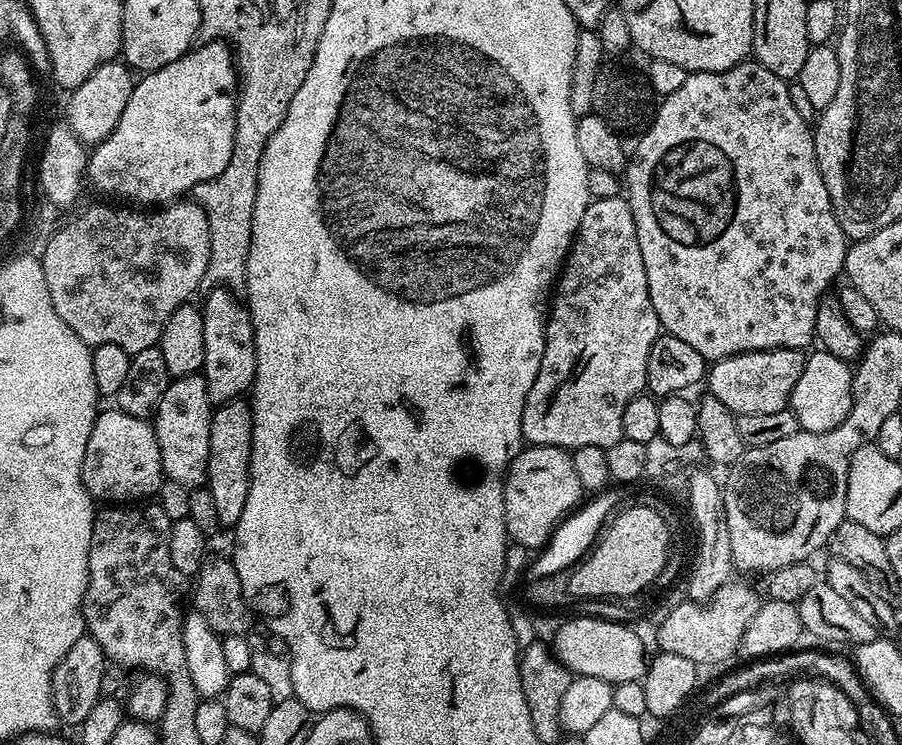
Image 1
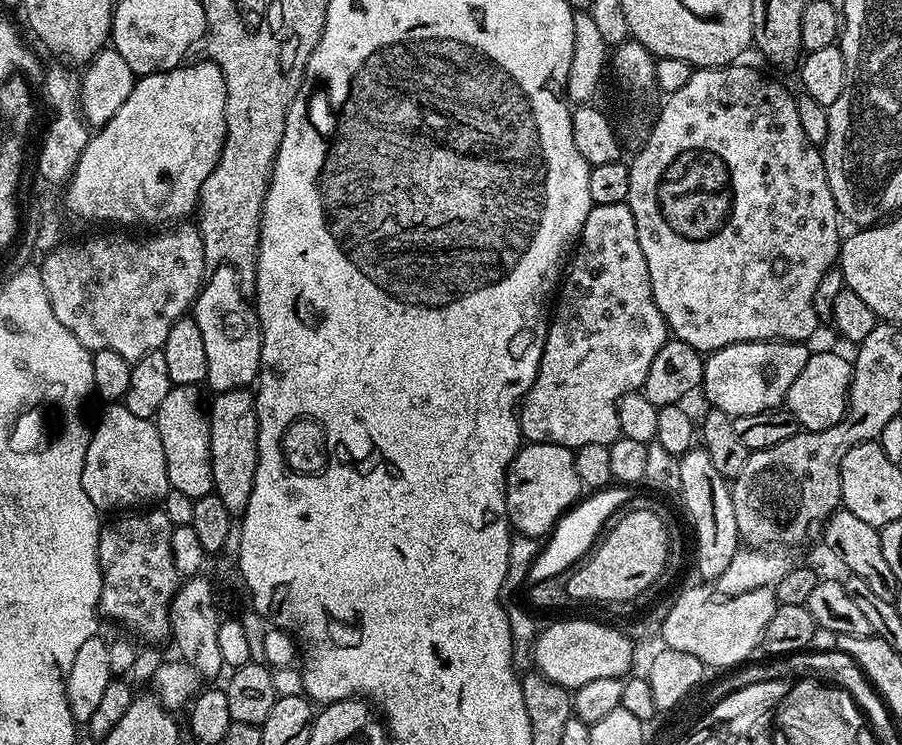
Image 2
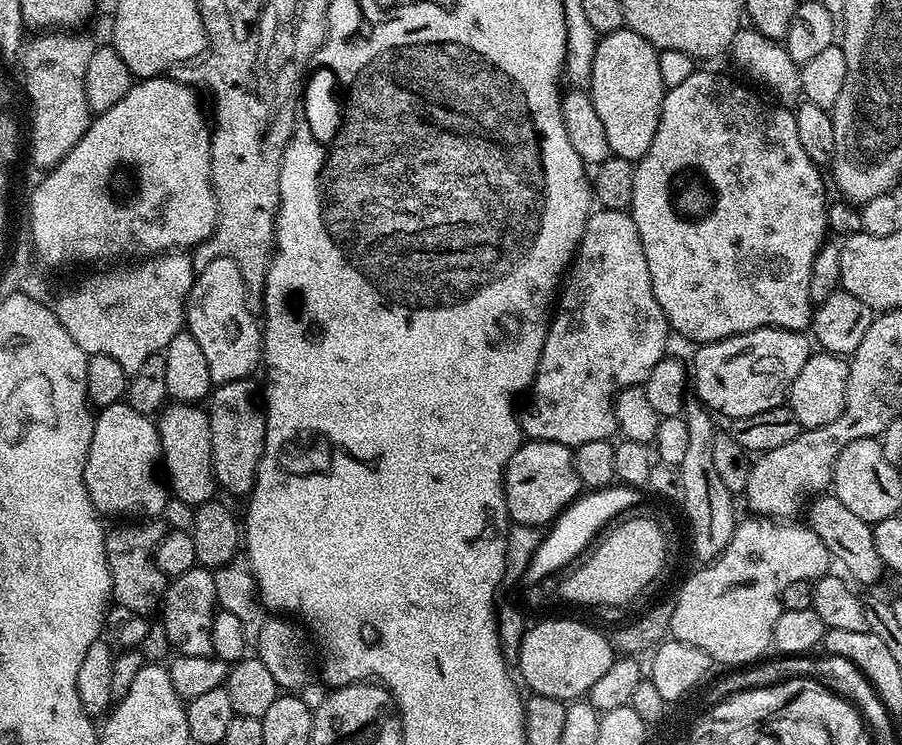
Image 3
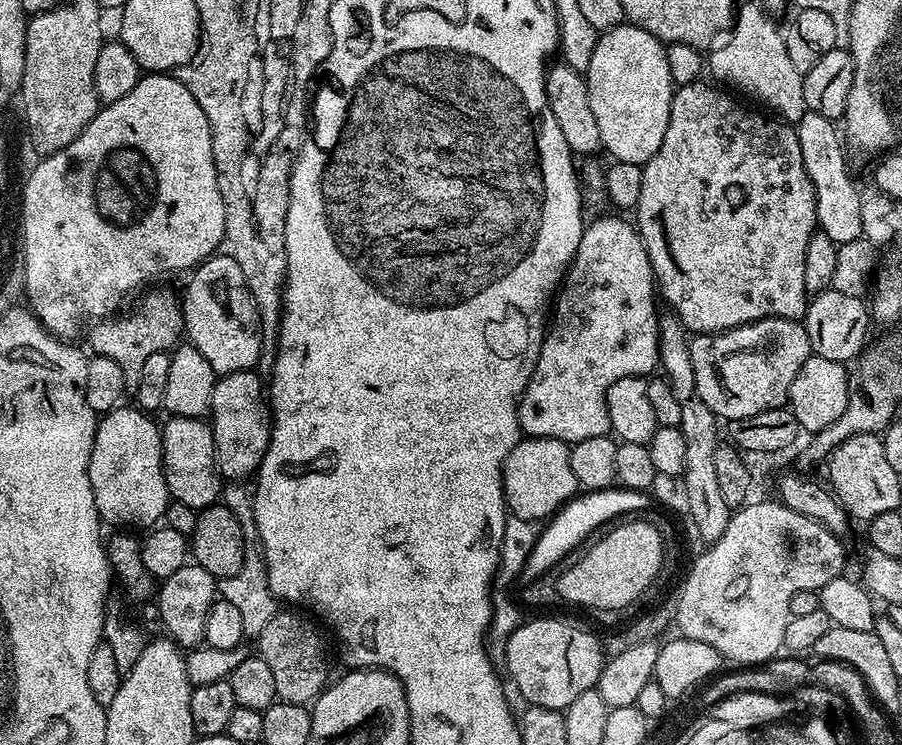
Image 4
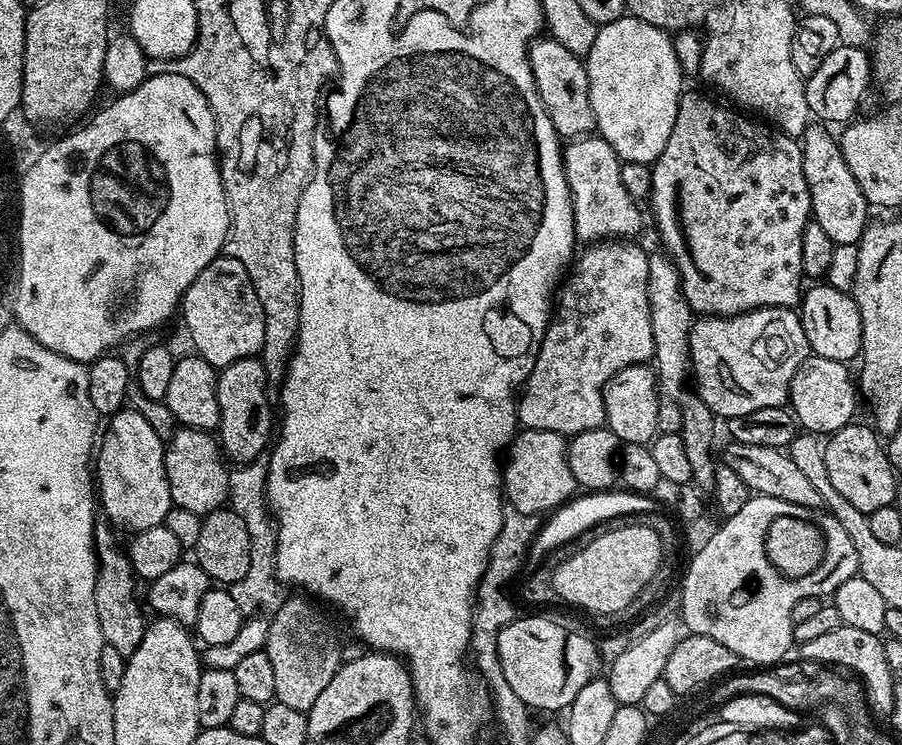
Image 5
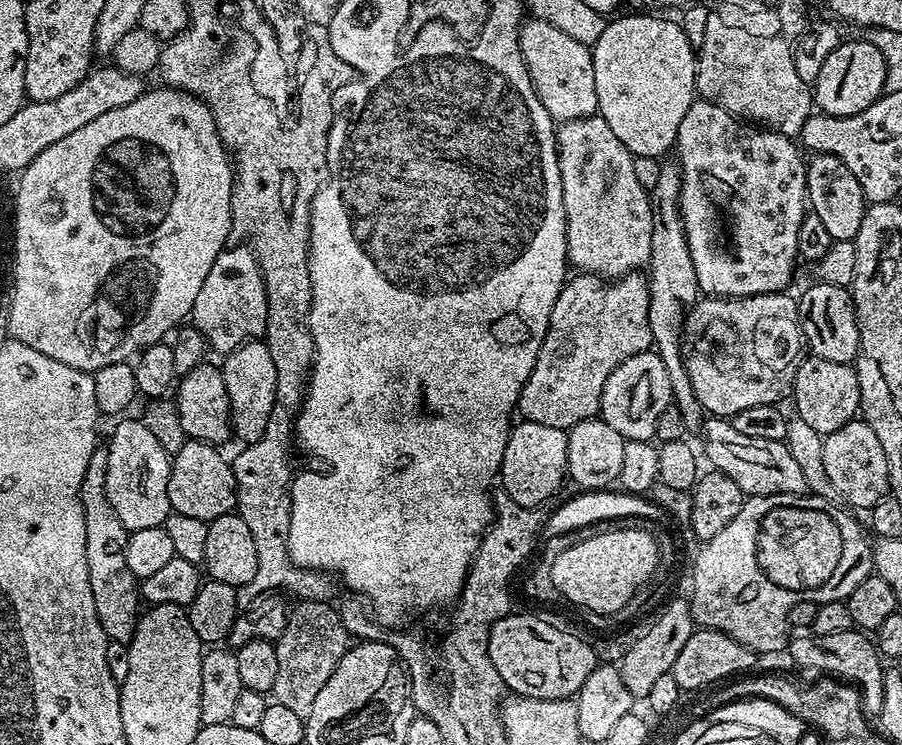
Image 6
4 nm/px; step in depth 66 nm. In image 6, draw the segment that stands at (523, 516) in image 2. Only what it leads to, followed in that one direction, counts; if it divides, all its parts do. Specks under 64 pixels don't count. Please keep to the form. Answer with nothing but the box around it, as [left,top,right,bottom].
[499,419,568,509]

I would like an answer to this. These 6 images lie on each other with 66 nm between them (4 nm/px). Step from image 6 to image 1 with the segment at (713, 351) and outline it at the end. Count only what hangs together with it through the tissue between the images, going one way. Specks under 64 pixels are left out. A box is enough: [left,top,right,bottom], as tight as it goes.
[707,348,805,417]

